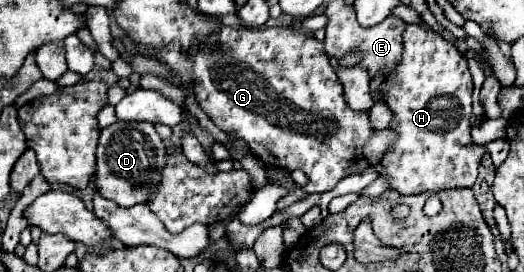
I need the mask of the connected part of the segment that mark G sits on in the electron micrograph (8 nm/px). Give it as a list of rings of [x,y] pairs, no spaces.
[[[222,27],[216,39],[208,39],[194,57],[186,57],[176,47],[168,47],[168,51],[152,51],[148,47],[136,45],[124,35],[126,43],[120,43],[120,37],[114,39],[116,49],[122,53],[124,47],[148,51],[148,55],[156,55],[164,59],[172,67],[172,81],[176,85],[196,83],[194,95],[204,109],[204,113],[226,133],[236,133],[244,139],[250,151],[260,157],[266,167],[282,167],[288,171],[302,169],[308,173],[310,183],[306,185],[308,193],[324,193],[332,191],[338,181],[348,175],[364,173],[370,169],[368,159],[364,157],[364,145],[374,133],[370,125],[368,111],[354,111],[346,99],[342,83],[336,71],[330,65],[330,57],[324,53],[324,43],[318,39],[306,37],[302,29],[294,27],[268,27],[268,29],[234,29]]]

